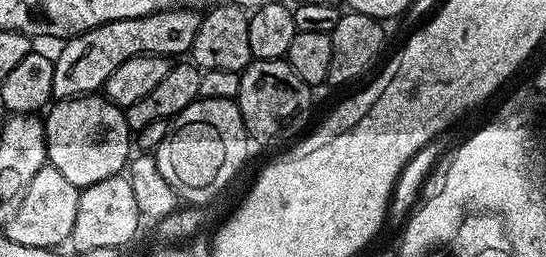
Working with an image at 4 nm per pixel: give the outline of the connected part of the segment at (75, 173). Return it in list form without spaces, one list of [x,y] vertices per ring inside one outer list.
[[[89,94],[73,96],[70,100],[53,103],[47,109],[47,112],[48,117],[43,117],[42,120],[47,163],[56,168],[58,174],[63,174],[69,182],[74,182],[76,188],[88,188],[94,182],[102,182],[102,178],[119,176],[125,171],[130,160],[130,151],[128,152],[130,129],[128,127],[128,117],[121,105],[113,104],[111,100],[103,95]]]

